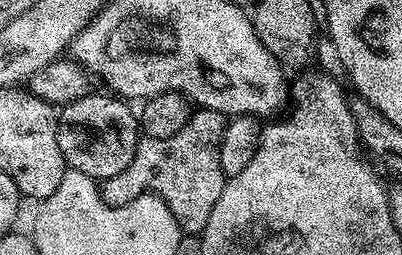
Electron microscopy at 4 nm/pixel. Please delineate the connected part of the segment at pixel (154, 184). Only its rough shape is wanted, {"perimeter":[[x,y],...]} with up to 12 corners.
{"perimeter":[[192,111],[173,138],[143,136],[102,181],[114,207],[151,193],[202,234],[225,183],[228,117]]}

